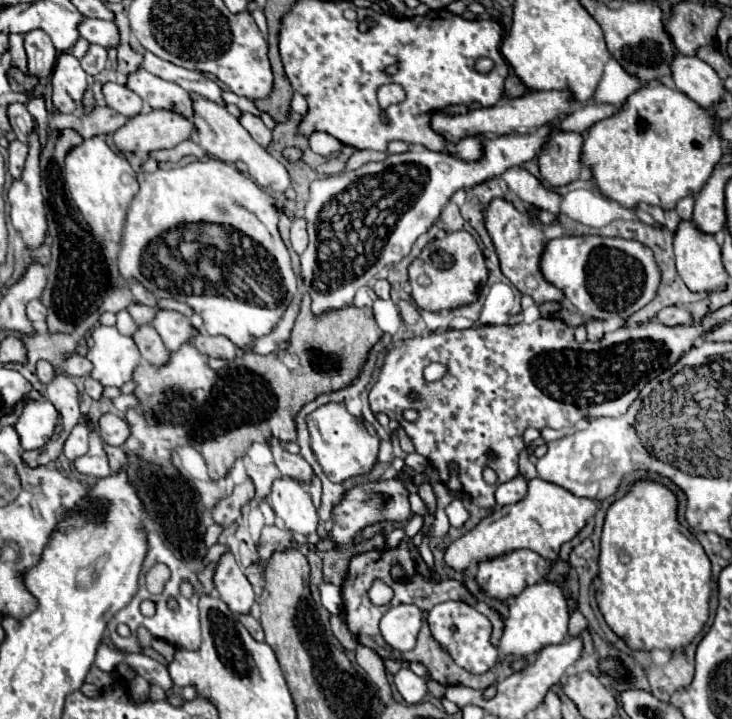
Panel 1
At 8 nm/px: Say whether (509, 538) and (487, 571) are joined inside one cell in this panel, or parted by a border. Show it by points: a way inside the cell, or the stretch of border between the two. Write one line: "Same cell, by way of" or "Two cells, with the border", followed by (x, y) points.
Two cells, with the border (475, 567), (486, 560), (499, 558), (519, 549), (534, 550), (534, 552), (537, 552), (544, 560), (550, 563)

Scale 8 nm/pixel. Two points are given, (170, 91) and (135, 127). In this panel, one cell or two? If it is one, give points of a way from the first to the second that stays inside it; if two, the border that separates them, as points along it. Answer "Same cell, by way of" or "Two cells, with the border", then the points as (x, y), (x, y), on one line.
Two cells, with the border (150, 109), (169, 110), (170, 112), (181, 114), (182, 116), (184, 116), (184, 118), (187, 118), (188, 120), (192, 121)

